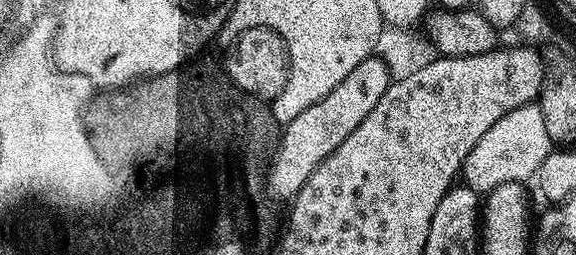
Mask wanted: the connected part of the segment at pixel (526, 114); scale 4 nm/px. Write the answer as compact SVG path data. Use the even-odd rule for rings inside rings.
M541 104L525 105L508 111L484 135L480 143L468 151L468 159L462 164L461 180L472 191L480 195L491 193L497 185L504 183L526 183L537 174L540 163L552 152L552 142L548 131L544 131Z

